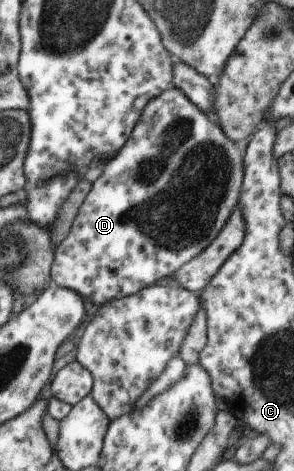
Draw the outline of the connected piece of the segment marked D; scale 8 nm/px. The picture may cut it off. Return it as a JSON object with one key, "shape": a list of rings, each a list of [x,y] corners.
{"shape":[[[169,86],[158,97],[151,99],[143,111],[141,118],[136,122],[127,142],[115,153],[104,159],[103,174],[92,184],[83,204],[79,207],[70,233],[56,246],[54,261],[50,268],[50,277],[57,286],[76,290],[85,298],[97,304],[105,305],[106,302],[125,298],[135,294],[141,289],[154,285],[157,280],[171,276],[186,262],[203,252],[217,238],[224,224],[231,218],[232,209],[238,206],[239,191],[243,180],[243,153],[237,149],[236,144],[223,134],[220,125],[214,122],[198,106],[195,106],[179,89]]]}

